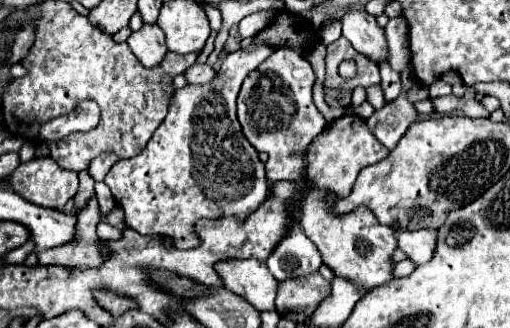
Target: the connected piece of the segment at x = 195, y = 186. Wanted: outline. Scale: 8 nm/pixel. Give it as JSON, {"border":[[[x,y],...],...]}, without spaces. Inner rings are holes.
{"border":[[[251,44],[247,48],[227,54],[213,82],[203,86],[187,84],[185,88],[175,92],[167,118],[153,132],[145,150],[141,150],[133,158],[119,160],[111,168],[111,172],[105,176],[105,184],[109,186],[117,204],[123,208],[127,228],[145,236],[167,236],[173,240],[175,248],[189,250],[201,244],[199,236],[195,234],[197,220],[201,218],[217,220],[223,216],[233,216],[237,222],[245,222],[247,216],[253,210],[257,210],[257,206],[267,198],[265,166],[259,160],[257,150],[247,142],[247,138],[241,132],[241,126],[235,114],[235,100],[249,72],[253,72],[273,52],[275,48],[271,46]]]}

